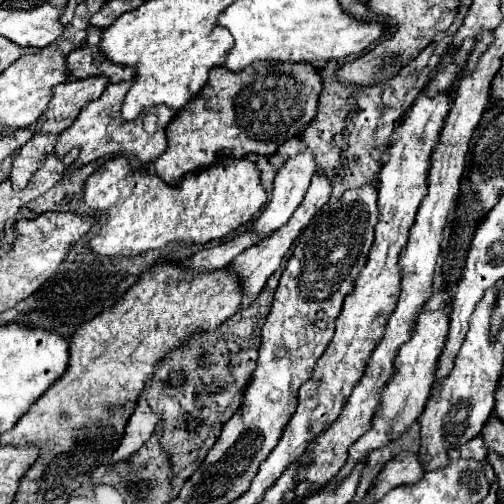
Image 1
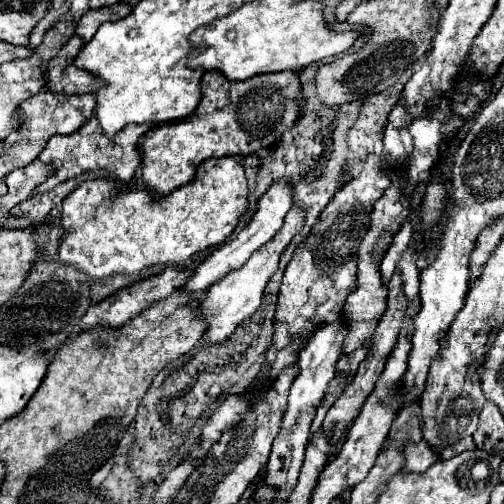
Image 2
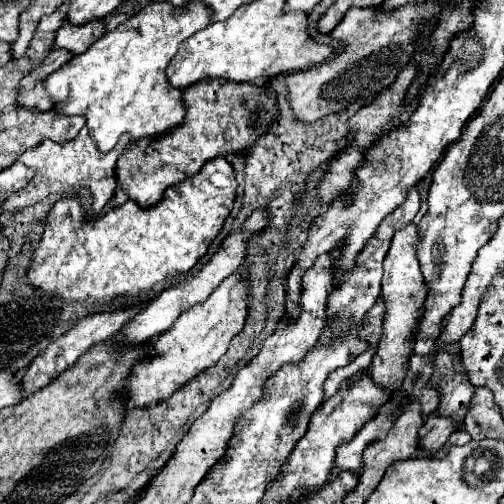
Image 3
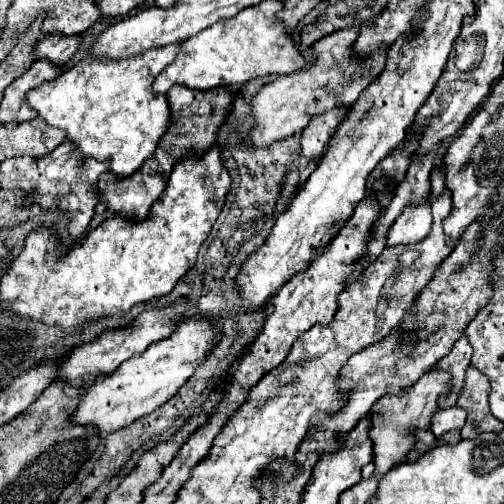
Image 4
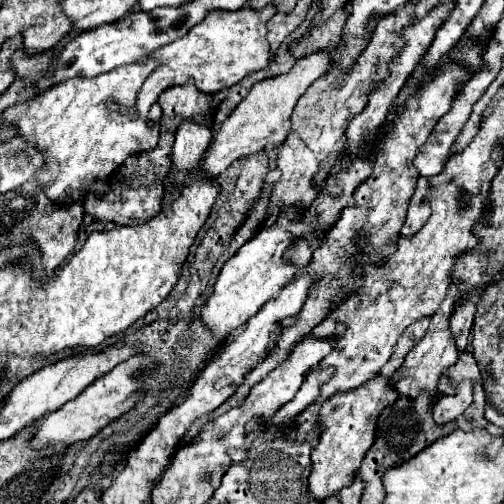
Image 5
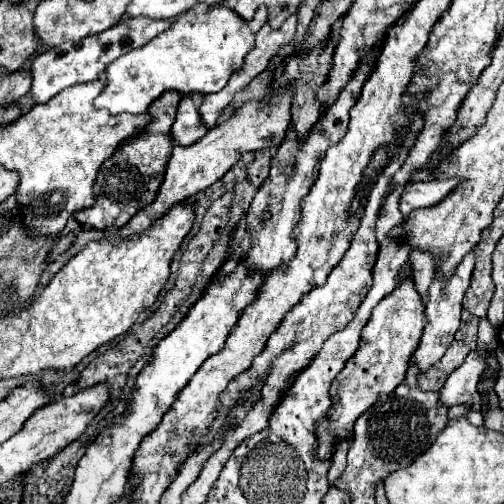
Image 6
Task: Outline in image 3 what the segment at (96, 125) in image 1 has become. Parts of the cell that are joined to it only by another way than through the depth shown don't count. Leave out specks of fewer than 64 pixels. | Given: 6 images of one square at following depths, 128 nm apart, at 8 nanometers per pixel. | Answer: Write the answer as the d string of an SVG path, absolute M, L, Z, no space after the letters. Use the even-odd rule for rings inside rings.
M82 128L80 134L74 140L66 142L64 146L60 146L52 140L44 140L40 146L26 150L18 158L18 162L22 162L26 168L34 170L34 178L32 178L32 182L28 182L28 186L24 186L22 190L14 192L12 196L8 196L4 200L2 212L14 212L14 210L32 206L50 194L72 190L76 184L82 184L84 188L88 188L92 192L92 212L100 212L104 208L104 204L112 198L114 188L118 186L116 178L114 178L114 168L116 168L118 156L124 152L126 146L128 146L128 136L122 136L122 140L118 142L116 148L102 154L96 148L96 144L92 142L92 138L88 136L86 128Z

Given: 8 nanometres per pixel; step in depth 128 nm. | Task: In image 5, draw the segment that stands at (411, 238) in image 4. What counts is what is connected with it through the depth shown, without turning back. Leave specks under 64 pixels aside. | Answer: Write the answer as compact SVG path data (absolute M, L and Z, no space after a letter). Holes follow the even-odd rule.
M418 178L414 196L410 198L404 228L402 228L402 232L400 232L402 236L412 236L412 234L416 234L429 218L431 208L424 198L426 198L426 194L430 192L430 188L432 188L432 186L428 184L426 178Z

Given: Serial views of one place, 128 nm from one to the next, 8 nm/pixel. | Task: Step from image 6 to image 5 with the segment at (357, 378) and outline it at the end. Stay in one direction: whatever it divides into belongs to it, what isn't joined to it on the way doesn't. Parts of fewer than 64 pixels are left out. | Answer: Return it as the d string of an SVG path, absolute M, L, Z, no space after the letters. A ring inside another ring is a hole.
M376 374L364 386L334 394L320 408L320 440L312 450L312 474L308 478L308 490L314 500L324 500L338 494L344 486L352 484L352 474L360 468L360 462L374 442L374 428L378 414L398 398L392 388L392 378Z

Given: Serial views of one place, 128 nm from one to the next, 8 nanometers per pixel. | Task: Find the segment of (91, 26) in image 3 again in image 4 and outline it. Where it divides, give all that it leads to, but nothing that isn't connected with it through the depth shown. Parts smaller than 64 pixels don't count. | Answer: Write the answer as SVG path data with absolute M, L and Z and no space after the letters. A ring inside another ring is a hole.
M52 34L52 36L46 36L46 38L38 40L38 44L32 50L32 56L34 56L34 60L46 58L54 66L64 66L76 54L76 50L80 46L80 40L82 40L82 36Z

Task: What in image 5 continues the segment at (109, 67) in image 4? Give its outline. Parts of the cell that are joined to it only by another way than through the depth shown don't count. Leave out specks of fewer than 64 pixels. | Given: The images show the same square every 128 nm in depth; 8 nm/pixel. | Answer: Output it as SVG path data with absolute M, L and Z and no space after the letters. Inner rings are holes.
M148 60L146 64L124 64L96 78L64 80L44 94L2 112L4 126L14 126L14 136L22 138L44 156L44 172L40 174L40 180L50 202L56 206L70 206L88 192L102 196L108 188L108 176L128 156L156 146L162 116L158 104L154 104L144 118L116 114L106 108L108 98L114 98L124 106L134 104L144 78L156 66L154 60Z

